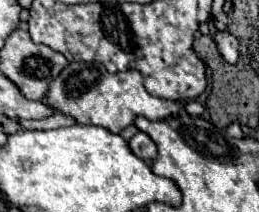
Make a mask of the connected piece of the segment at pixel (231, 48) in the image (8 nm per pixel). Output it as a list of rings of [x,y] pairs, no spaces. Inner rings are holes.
[[[217,31],[217,33],[215,33],[215,41],[217,41],[217,47],[219,47],[223,59],[225,59],[227,63],[235,65],[235,63],[237,63],[237,57],[239,57],[239,53],[237,53],[239,41],[237,41],[229,31]]]

